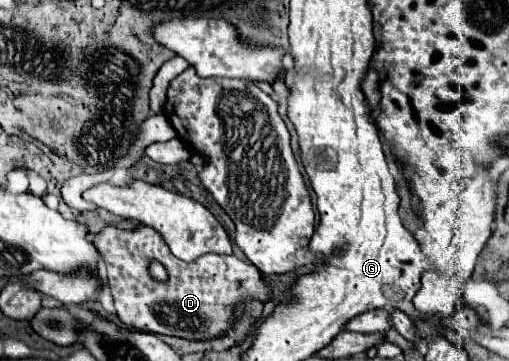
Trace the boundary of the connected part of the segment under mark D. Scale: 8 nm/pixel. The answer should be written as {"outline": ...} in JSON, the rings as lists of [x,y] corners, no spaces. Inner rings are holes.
{"outline":[[[140,226],[132,232],[102,228],[94,238],[94,246],[98,246],[96,250],[108,268],[108,282],[118,318],[130,330],[178,336],[186,340],[212,340],[224,336],[232,328],[234,310],[238,306],[246,306],[252,300],[260,300],[264,304],[272,298],[272,290],[266,286],[254,264],[238,258],[236,254],[204,254],[194,262],[182,262],[150,226]],[[152,260],[158,260],[166,268],[166,282],[152,276]]]}

